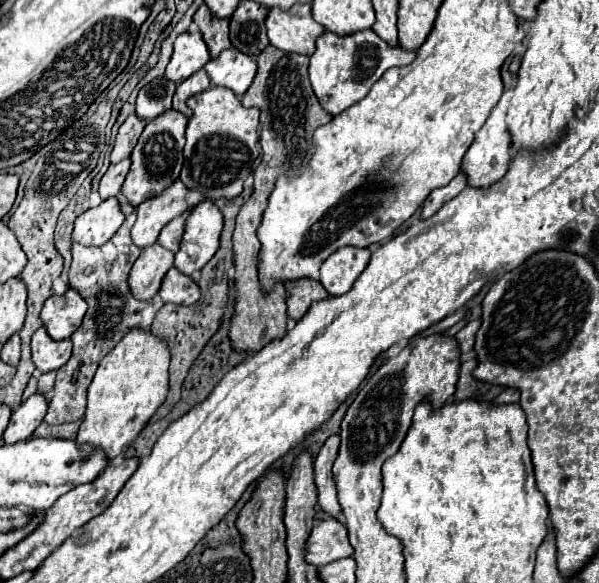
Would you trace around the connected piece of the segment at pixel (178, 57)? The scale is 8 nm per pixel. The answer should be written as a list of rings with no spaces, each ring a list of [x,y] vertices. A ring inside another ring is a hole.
[[[199,32],[181,34],[175,40],[175,50],[167,64],[165,78],[173,80],[173,82],[183,82],[191,74],[199,72],[199,68],[203,68],[207,60],[211,60],[211,58],[209,58],[209,50],[207,50],[201,34]]]

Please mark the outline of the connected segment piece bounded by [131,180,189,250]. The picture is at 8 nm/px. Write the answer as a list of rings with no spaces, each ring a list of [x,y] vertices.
[[[177,180],[159,196],[153,196],[137,206],[137,222],[131,228],[131,240],[135,242],[135,246],[143,250],[155,244],[161,228],[189,210],[185,194],[187,188],[183,186],[181,180]]]

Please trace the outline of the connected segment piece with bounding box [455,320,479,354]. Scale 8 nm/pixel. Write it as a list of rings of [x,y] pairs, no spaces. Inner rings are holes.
[[[471,320],[465,328],[461,328],[461,330],[455,334],[455,338],[459,340],[459,346],[461,346],[461,352],[463,352],[463,354],[469,352],[469,350],[473,350],[477,330],[479,330],[479,320]]]

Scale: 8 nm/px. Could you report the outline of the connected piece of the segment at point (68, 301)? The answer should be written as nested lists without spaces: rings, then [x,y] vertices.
[[[69,288],[63,296],[47,298],[41,310],[41,320],[51,338],[67,340],[73,334],[73,330],[81,326],[85,310],[85,300],[79,296],[77,290]]]

